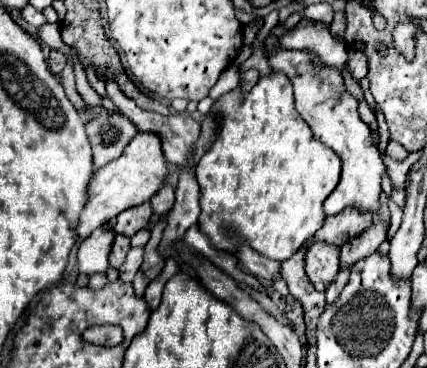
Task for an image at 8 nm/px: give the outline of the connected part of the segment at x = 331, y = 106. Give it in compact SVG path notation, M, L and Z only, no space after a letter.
M270 34L266 38L266 48L272 50L268 54L268 64L272 70L280 70L288 74L288 78L294 84L294 98L296 98L296 110L306 120L306 124L312 128L314 136L332 148L340 160L342 160L342 176L336 186L336 190L330 194L330 198L324 202L324 214L334 216L340 214L344 208L352 206L356 210L378 214L380 210L380 194L382 194L382 176L384 176L384 162L378 152L378 148L372 142L372 134L368 130L368 124L358 114L358 100L354 100L346 88L342 74L330 66L322 66L316 70L310 62L310 58L296 50L276 50L276 38Z

